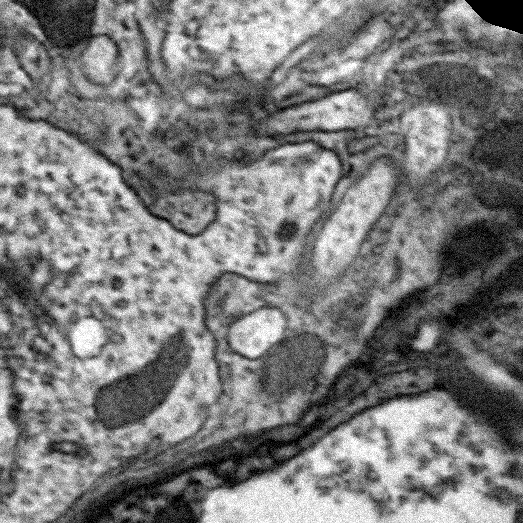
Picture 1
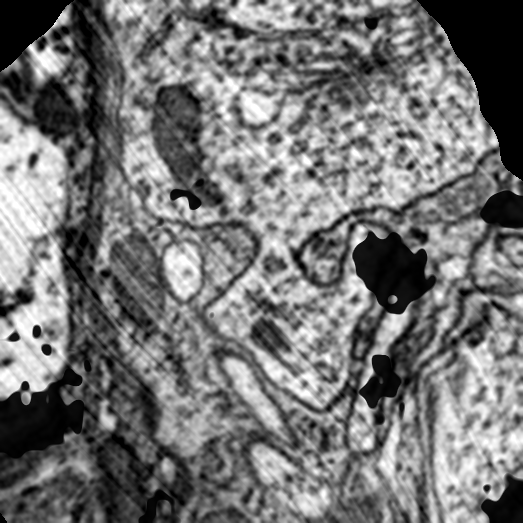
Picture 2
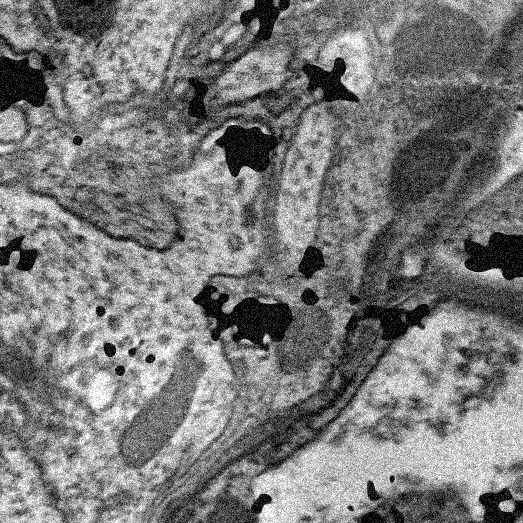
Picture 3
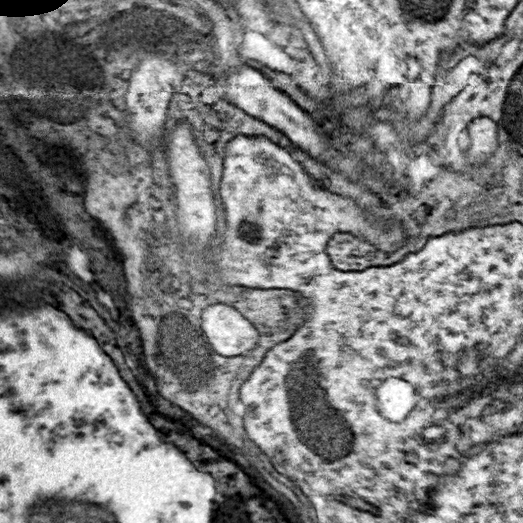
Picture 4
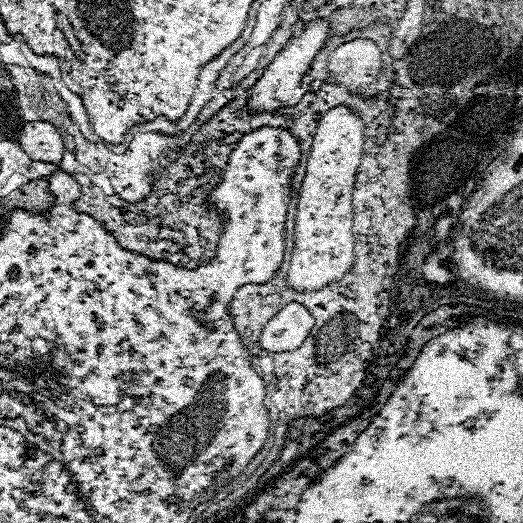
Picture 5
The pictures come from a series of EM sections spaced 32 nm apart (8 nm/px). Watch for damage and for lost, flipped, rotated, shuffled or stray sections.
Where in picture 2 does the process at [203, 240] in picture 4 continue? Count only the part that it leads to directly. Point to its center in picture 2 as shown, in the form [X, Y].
[245, 384]

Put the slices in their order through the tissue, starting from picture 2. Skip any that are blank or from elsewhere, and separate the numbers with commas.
2, 4, 1, 3, 5

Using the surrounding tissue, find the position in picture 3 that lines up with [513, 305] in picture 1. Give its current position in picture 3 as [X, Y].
[483, 204]

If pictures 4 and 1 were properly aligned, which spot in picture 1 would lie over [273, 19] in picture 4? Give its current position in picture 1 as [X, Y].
[345, 42]

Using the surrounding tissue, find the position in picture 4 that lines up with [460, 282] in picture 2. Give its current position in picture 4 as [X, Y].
[417, 151]

